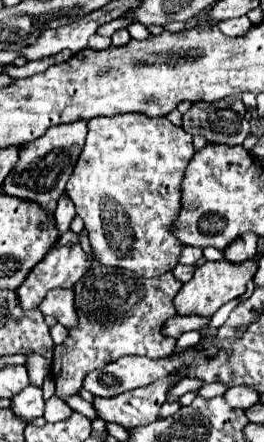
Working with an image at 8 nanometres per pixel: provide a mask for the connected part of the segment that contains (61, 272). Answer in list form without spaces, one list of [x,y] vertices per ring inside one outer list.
[[[66,245],[60,249],[50,249],[50,253],[34,265],[34,269],[28,273],[28,277],[22,281],[22,285],[16,289],[18,293],[18,301],[22,305],[22,309],[38,309],[42,303],[42,297],[48,295],[48,291],[60,287],[60,289],[68,289],[74,287],[74,283],[86,273],[88,263],[86,263],[86,255],[82,251],[80,245]]]

